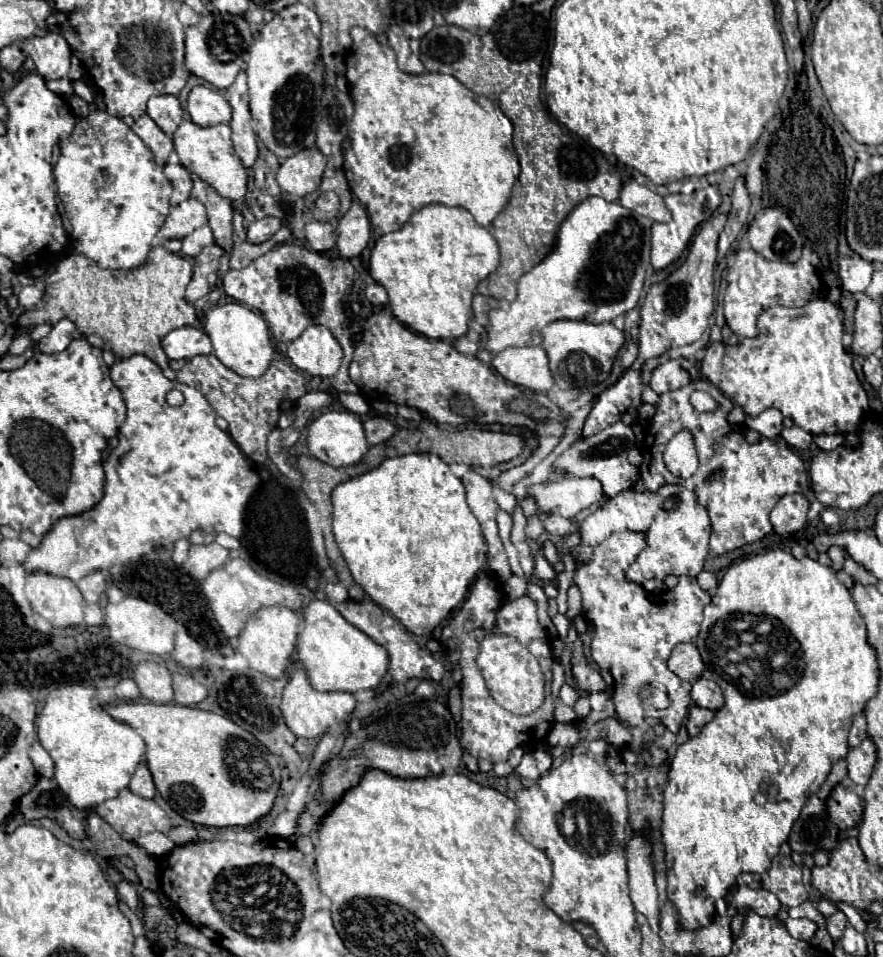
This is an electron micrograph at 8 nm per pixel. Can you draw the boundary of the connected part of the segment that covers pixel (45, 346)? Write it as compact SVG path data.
M63 318L57 324L53 324L51 332L43 340L39 340L37 346L39 346L41 352L47 352L47 354L63 352L69 346L69 342L75 340L75 338L81 338L79 330L75 328L75 324L71 320Z

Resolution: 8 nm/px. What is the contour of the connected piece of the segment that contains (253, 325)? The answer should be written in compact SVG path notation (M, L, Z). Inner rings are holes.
M229 302L221 306L213 306L205 312L205 324L203 324L207 336L213 342L213 354L231 370L235 370L239 376L257 378L273 360L273 346L269 340L269 328L261 314L245 308L243 304Z

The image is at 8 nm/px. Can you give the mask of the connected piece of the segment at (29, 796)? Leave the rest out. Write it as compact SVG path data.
M39 778L35 788L19 798L15 810L21 812L23 818L29 822L41 820L41 818L51 818L71 838L83 840L87 836L81 816L77 816L77 812L67 802L67 798L59 790L59 786L49 778Z

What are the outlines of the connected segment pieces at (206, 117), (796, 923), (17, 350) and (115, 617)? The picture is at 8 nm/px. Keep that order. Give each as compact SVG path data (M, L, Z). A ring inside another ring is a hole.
M195 86L189 92L187 110L197 126L227 124L231 120L231 106L227 98L209 86Z
M787 918L785 920L785 926L789 930L789 934L793 938L799 938L799 940L811 940L815 930L817 930L817 924L807 920L807 918L799 918L799 920L793 920L793 918Z
M19 332L15 338L13 338L13 342L11 342L11 348L9 348L9 354L23 354L27 348L31 348L33 346L33 340L31 340L31 336L29 336L29 332Z
M127 596L117 604L109 602L105 606L105 624L109 628L111 638L119 644L125 644L129 648L135 648L147 654L155 654L155 656L165 656L173 652L177 622L167 612L163 612L157 604L151 604L143 598Z

